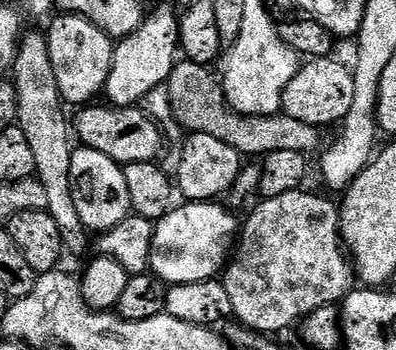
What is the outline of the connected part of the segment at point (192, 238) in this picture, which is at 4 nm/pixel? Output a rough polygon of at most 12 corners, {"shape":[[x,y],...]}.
{"shape":[[220,203],[177,204],[155,226],[150,269],[213,280],[238,237]]}

